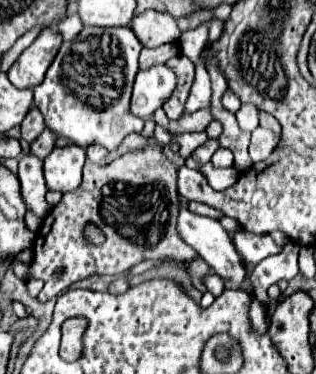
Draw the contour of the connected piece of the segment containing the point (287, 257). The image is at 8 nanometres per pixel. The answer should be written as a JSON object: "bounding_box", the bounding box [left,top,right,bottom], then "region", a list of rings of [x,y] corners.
{"bounding_box":[250,241,300,295],"region":[[[288,241],[280,255],[272,255],[256,265],[250,281],[254,283],[254,295],[264,295],[266,289],[282,279],[294,279],[298,275],[298,249],[300,245]]]}

